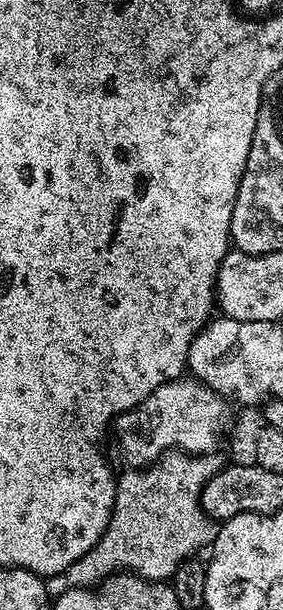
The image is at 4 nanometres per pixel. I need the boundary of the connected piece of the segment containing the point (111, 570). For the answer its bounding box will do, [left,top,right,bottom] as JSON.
[63,450,223,588]

